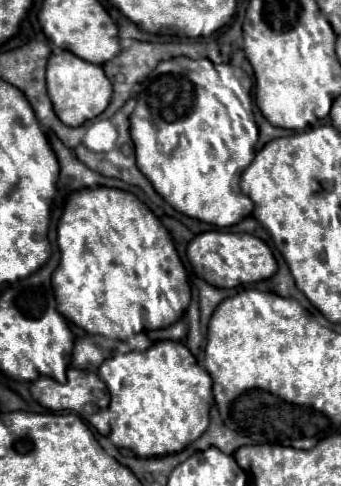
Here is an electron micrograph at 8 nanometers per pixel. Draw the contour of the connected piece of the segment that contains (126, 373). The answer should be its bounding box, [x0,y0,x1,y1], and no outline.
[98,340,212,458]

